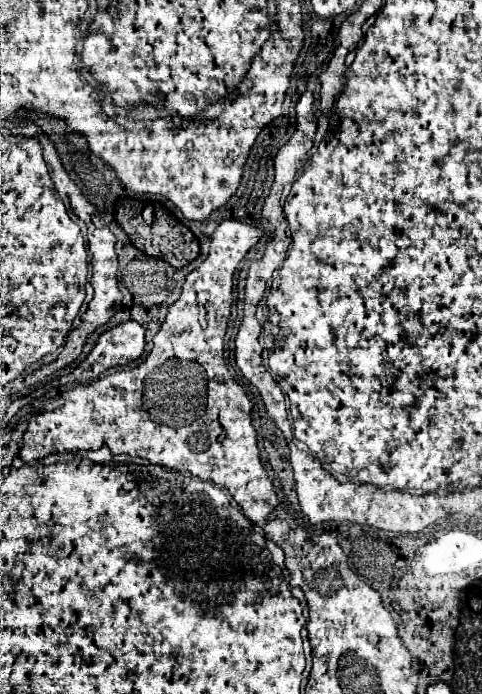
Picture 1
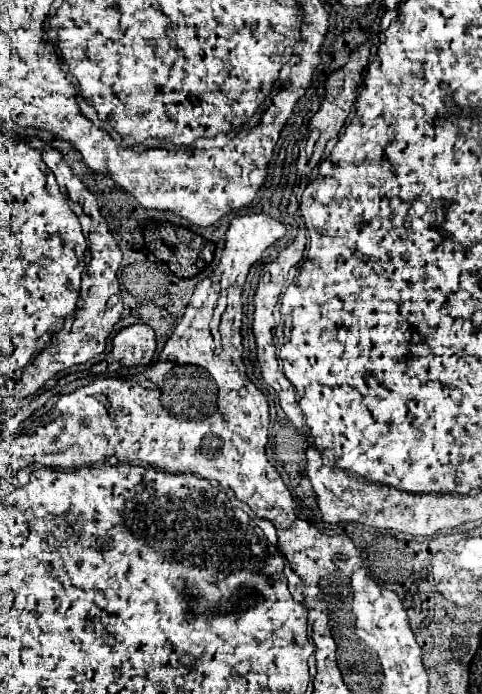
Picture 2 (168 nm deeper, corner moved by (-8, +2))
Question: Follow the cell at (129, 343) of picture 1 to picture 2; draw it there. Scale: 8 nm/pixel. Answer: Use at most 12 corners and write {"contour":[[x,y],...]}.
{"contour":[[132,324],[90,370],[104,374],[146,366],[156,352],[154,330]]}

